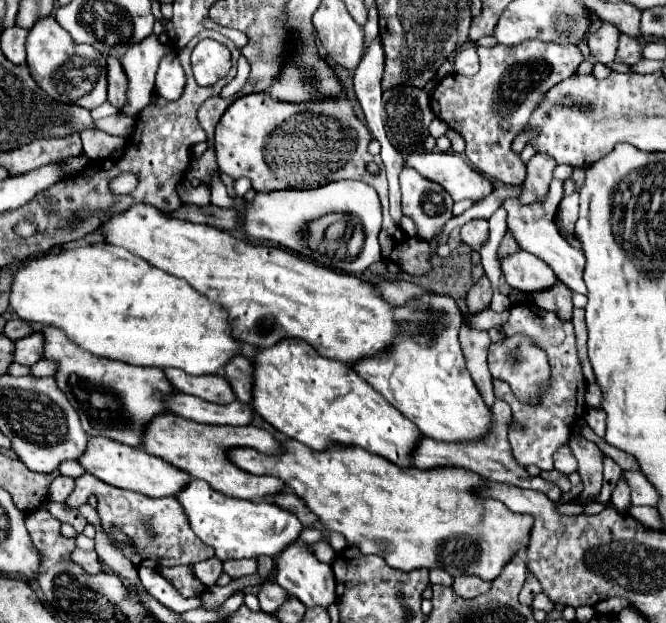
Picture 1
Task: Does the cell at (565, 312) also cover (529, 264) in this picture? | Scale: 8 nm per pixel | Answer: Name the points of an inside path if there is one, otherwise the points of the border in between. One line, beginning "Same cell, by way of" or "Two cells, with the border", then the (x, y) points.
Two cells, with the border (529, 296), (534, 293), (539, 293), (540, 291), (546, 291), (546, 289), (551, 289), (559, 280)

